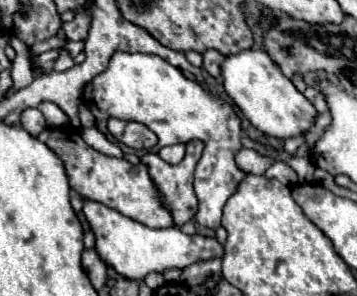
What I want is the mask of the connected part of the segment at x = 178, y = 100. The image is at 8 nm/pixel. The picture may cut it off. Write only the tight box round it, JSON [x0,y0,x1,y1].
[82,54,246,228]

